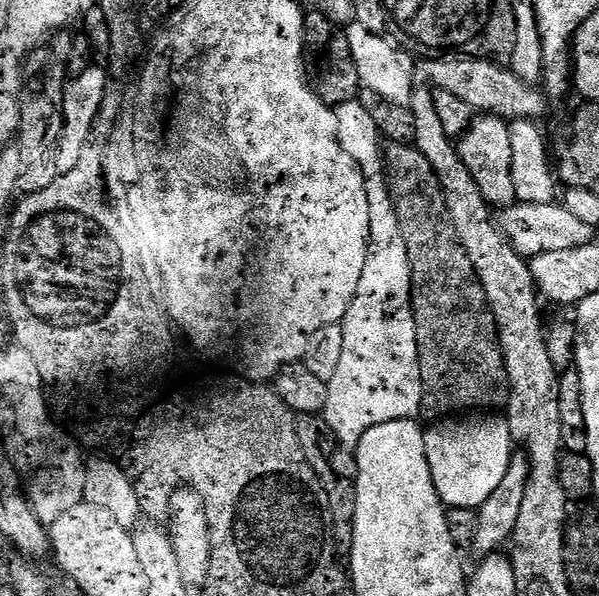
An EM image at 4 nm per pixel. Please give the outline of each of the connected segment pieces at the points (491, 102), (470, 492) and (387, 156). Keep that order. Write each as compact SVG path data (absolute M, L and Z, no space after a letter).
M445 52L440 60L428 60L424 64L424 76L432 88L447 90L462 98L462 102L473 105L480 114L499 116L501 120L536 120L547 110L549 101L536 84L528 84L511 67L502 65L487 56L471 52Z
M464 414L459 418L441 419L425 431L424 441L426 442L426 458L430 462L430 474L436 493L440 495L440 501L448 508L476 510L501 485L514 453L512 431L507 419L500 414Z
M389 143L383 149L383 153L384 174L388 177L388 193L396 211L398 226L402 230L402 238L406 242L406 254L408 255L410 274L412 275L412 313L414 314L416 341L418 342L418 366L420 367L420 377L424 387L424 397L420 403L423 419L428 419L428 422L436 422L449 414L464 414L469 410L503 409L508 402L508 375L506 374L504 359L502 358L500 339L496 333L496 323L492 317L492 311L489 310L486 302L486 290L482 290L482 282L478 278L474 266L470 266L470 254L466 254L462 242L458 242L458 234L454 230L454 222L450 222L450 210L446 206L444 191L438 182L438 174L434 174L434 166L430 166L429 160L426 159L426 154L422 154L412 144Z

